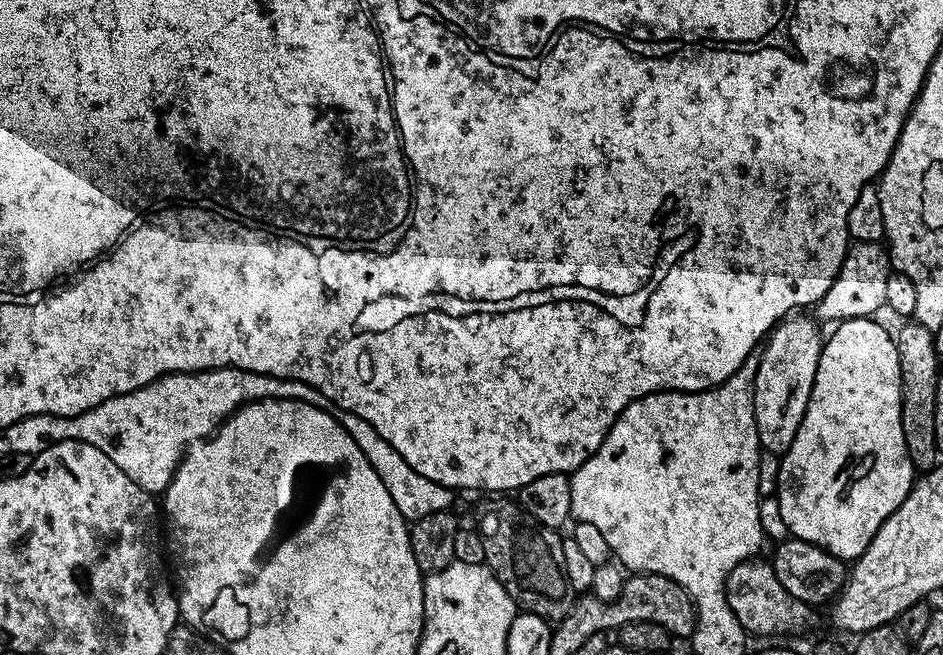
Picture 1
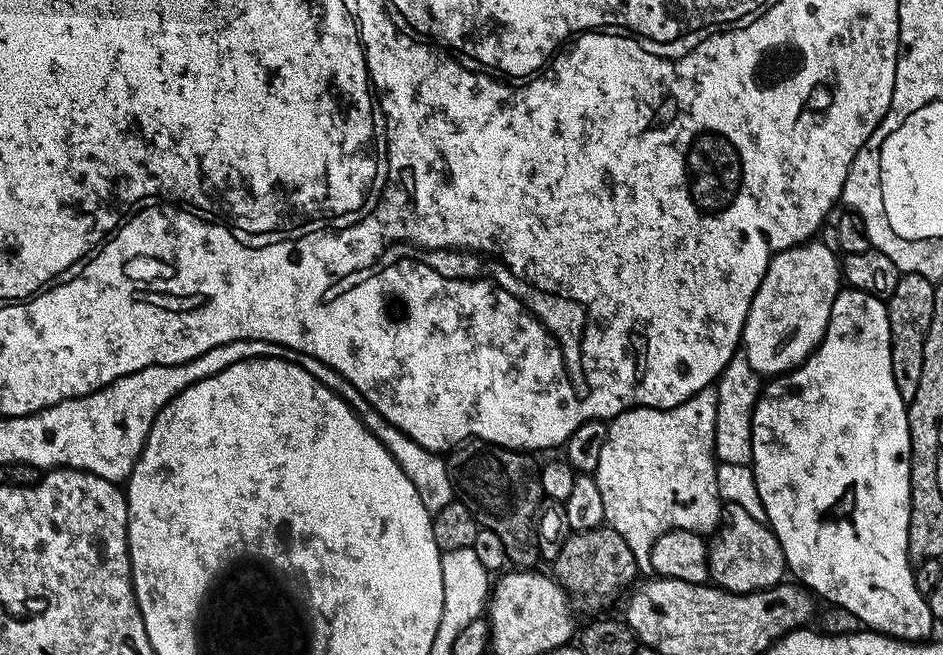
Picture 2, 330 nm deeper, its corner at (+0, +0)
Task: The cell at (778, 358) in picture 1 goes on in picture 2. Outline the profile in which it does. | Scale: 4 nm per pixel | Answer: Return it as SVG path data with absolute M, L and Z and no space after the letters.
M813 238L807 244L799 244L775 253L754 294L744 323L742 351L750 366L755 372L760 373L761 377L782 376L785 372L797 368L820 345L820 339L823 338L826 326L830 322L830 310L834 306L834 298L842 290L842 264L831 247L828 249L818 241L819 239Z

